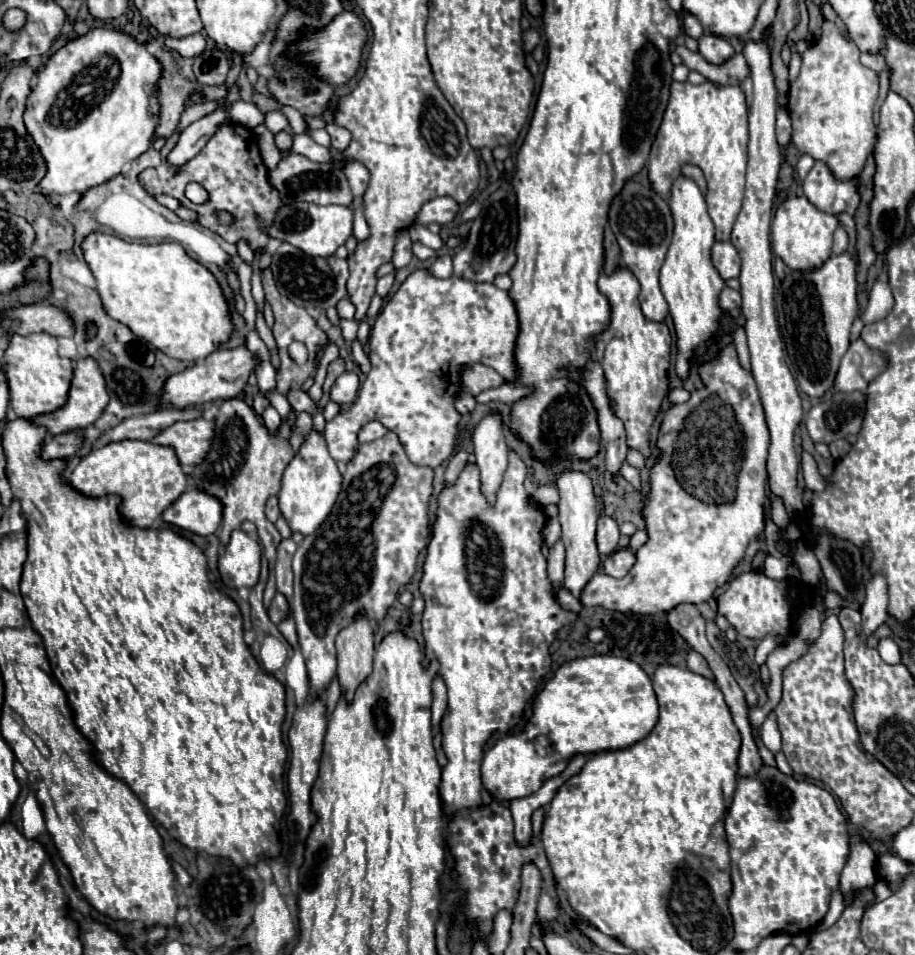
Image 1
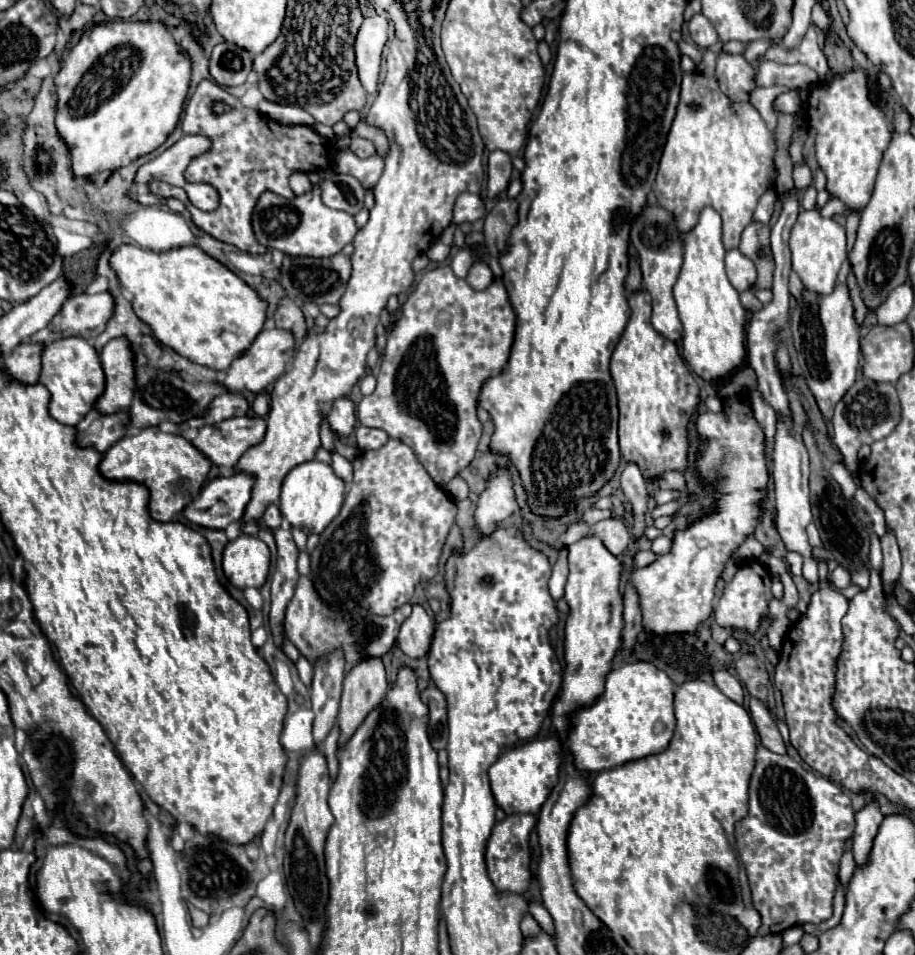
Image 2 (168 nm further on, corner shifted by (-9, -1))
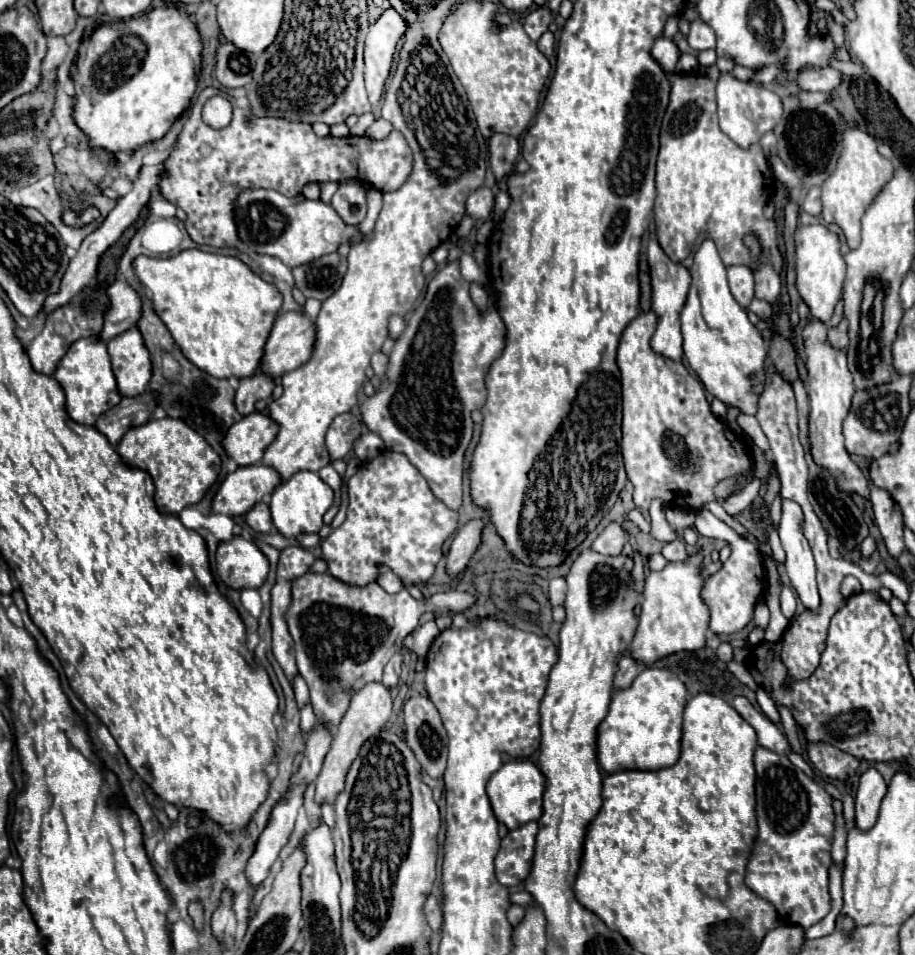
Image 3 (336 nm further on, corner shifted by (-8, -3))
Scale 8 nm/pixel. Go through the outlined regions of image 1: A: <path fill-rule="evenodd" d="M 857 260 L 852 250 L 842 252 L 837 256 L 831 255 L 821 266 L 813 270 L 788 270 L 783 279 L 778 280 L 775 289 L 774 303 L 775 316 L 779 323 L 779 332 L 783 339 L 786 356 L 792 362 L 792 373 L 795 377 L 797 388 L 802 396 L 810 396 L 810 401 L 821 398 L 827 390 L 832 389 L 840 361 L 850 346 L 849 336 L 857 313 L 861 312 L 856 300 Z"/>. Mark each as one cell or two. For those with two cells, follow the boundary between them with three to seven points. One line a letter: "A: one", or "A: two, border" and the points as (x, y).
A: one

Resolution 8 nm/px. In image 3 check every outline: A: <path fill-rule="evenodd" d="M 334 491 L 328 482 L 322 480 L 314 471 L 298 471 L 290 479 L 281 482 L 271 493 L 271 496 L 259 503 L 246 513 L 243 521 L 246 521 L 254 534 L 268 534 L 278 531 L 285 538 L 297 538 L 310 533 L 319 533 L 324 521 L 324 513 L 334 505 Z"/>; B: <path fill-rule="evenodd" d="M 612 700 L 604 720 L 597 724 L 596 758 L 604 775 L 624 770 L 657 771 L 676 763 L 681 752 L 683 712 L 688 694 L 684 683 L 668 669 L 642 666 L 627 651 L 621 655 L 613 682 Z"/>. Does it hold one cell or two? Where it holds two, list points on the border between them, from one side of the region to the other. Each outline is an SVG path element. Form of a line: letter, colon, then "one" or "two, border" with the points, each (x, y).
A: two, border (267, 500), (270, 515), (274, 530)
B: two, border (643, 666), (627, 686), (614, 689)

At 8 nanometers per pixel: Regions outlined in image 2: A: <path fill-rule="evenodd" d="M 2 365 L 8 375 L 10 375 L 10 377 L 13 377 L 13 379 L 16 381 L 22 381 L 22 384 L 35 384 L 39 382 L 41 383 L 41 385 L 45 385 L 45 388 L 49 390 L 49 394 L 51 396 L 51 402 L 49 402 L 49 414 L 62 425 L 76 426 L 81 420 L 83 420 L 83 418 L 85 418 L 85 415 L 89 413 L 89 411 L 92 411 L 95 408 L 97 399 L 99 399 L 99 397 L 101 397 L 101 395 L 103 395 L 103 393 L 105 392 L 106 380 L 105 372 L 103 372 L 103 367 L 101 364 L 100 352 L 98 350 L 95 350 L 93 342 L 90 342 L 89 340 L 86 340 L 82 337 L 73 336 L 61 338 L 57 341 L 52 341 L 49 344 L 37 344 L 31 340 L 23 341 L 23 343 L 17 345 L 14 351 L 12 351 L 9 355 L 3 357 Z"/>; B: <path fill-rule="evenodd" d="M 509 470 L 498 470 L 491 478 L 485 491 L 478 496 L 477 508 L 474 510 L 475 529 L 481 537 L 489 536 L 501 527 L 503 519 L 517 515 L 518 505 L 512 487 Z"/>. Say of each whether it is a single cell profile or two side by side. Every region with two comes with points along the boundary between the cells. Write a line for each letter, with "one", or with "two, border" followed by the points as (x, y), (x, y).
A: two, border (44, 344), (41, 363), (38, 381)
B: one

